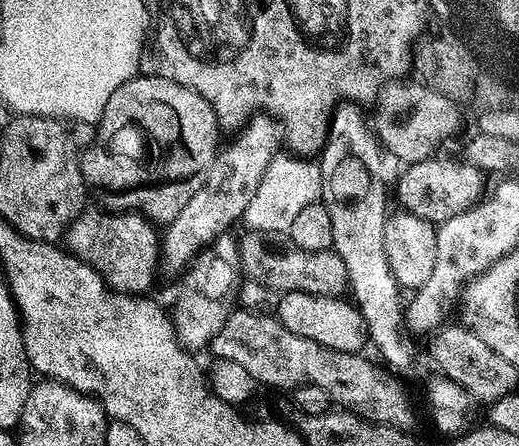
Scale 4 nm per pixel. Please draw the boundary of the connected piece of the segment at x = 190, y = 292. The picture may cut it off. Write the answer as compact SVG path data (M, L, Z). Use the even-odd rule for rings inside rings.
M231 232L220 234L206 249L201 249L191 265L183 270L184 282L180 285L180 294L176 297L176 310L171 310L172 326L176 328L176 337L189 351L207 350L214 335L222 329L222 323L232 313L237 304L236 292L242 280L238 268L240 246Z

